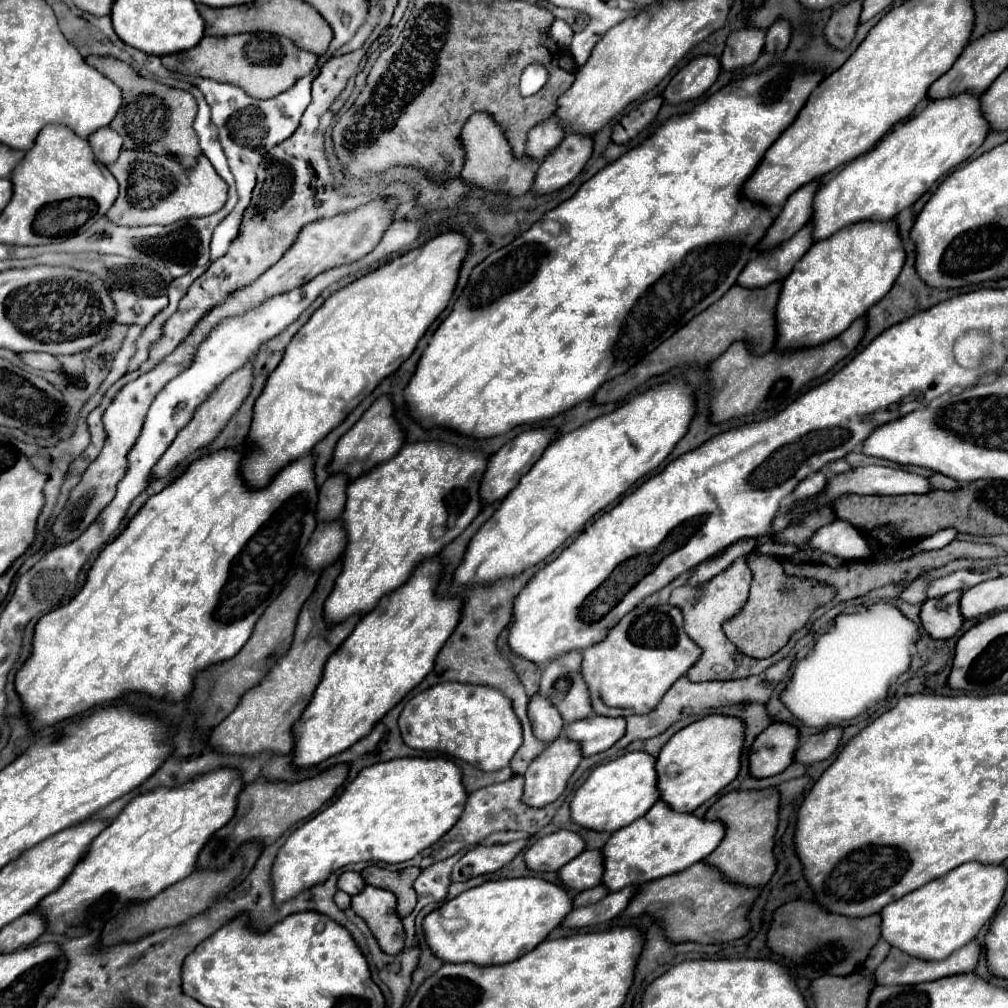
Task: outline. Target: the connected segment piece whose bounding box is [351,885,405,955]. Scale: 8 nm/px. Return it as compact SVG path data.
M367 885L359 895L351 897L351 909L365 919L379 947L389 955L401 953L405 941L405 931L395 905L397 901L391 891L373 885Z

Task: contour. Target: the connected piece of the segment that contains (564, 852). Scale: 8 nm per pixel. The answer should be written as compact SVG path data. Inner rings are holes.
M563 829L545 835L543 839L537 839L525 851L525 865L527 869L537 873L559 871L565 863L575 859L579 853L583 853L583 849L585 849L583 839L577 833Z

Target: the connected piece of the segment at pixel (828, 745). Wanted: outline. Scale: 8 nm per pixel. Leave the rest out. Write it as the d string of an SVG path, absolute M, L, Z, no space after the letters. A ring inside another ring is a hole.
M829 727L817 735L801 739L795 751L795 761L801 765L813 765L823 759L829 759L839 745L841 727Z

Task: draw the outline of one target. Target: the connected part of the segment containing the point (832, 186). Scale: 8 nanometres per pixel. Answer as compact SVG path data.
M961 95L961 97L949 97L931 101L919 115L915 115L909 121L899 123L893 131L889 131L877 147L871 151L859 155L851 163L843 167L841 173L837 173L833 179L829 179L815 195L813 199L813 213L809 223L813 225L813 241L827 239L835 235L837 231L861 223L861 221L889 221L897 213L901 213L905 207L911 207L923 193L931 189L935 181L939 181L943 175L947 175L953 167L961 165L967 157L975 153L975 149L985 141L989 133L989 123L983 119L979 111L979 97L975 95Z

